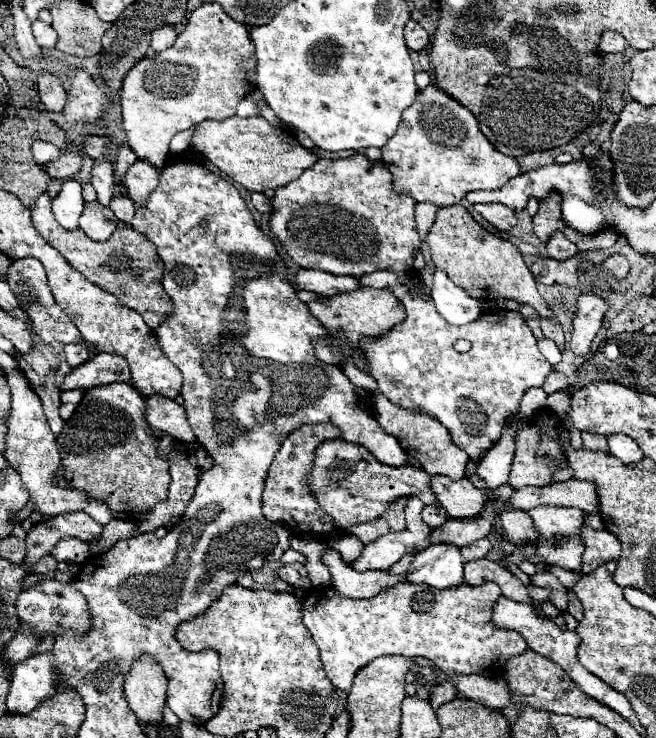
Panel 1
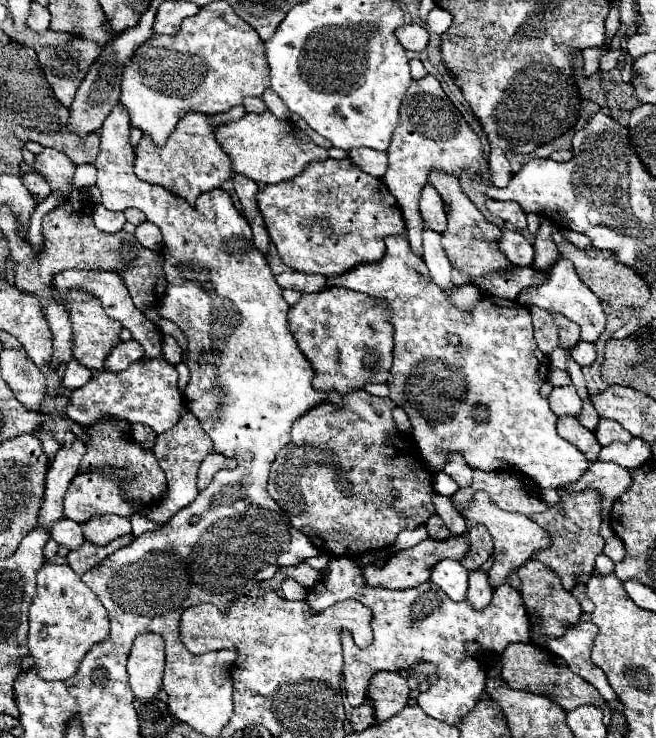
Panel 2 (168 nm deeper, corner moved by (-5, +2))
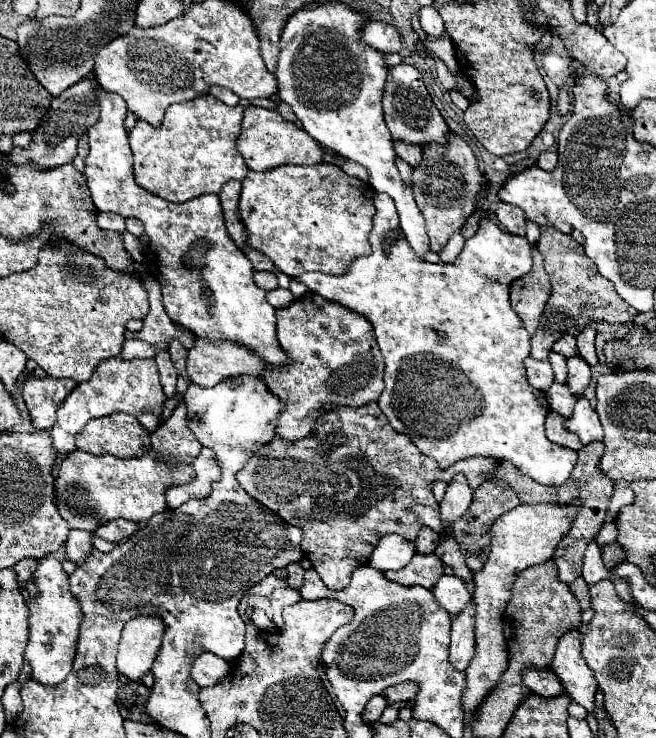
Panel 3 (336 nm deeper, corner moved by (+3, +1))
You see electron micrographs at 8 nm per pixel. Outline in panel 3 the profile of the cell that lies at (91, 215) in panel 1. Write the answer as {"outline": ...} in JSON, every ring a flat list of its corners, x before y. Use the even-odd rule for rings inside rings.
{"outline":[[99,214,97,222,99,222,99,228,103,230,115,230,119,234,125,234,125,218,117,214]]}

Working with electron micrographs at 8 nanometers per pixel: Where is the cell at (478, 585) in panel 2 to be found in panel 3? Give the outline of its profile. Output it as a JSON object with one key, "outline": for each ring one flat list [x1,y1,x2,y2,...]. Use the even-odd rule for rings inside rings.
{"outline":[[471,602,451,622,449,662,459,672,463,672,469,666,471,658,475,656,475,614,475,605]]}

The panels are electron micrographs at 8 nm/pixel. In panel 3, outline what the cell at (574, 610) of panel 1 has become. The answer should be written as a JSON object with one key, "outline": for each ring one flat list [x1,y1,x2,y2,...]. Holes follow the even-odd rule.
{"outline":[[579,576,573,584,569,584,569,588,571,588,571,592,577,596,581,608,587,610,587,608,591,606,591,596,589,596,589,586,587,586,587,582]]}

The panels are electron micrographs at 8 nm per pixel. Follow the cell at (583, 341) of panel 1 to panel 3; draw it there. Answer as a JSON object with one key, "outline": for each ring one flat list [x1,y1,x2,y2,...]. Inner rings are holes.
{"outline":[[573,356,567,360,569,364,569,374,567,374,567,386,571,392,575,392,575,396,583,396,583,392,587,390,589,382,591,382,591,370,589,364,585,360,581,360,581,356]]}

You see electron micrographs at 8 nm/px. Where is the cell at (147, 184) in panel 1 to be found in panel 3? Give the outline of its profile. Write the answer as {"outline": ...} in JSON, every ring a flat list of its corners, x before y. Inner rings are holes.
{"outline":[[205,94,169,106,161,126,157,128,139,118,135,128,129,132,137,184,169,202,187,202,201,194,217,194,229,180,243,180,247,166,235,148,241,132,243,106,249,106,249,100,241,100,231,108]]}

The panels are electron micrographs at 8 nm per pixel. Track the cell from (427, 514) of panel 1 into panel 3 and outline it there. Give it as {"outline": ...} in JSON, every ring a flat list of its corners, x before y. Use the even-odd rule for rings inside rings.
{"outline":[[423,528,423,530,419,532,417,540,415,540,415,550,417,550,419,554,431,554,431,552,435,552,439,540,441,540,441,536,439,536,437,532,433,532,431,528]]}

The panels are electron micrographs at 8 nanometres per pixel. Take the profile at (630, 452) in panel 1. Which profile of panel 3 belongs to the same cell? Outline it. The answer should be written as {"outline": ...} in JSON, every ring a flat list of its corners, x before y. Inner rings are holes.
{"outline":[[579,398,575,404,575,410,569,418,565,418,565,428,573,434,579,436,579,440,583,444,589,444,593,440,601,440,603,438,603,428,599,422,597,412,591,408,587,398]]}

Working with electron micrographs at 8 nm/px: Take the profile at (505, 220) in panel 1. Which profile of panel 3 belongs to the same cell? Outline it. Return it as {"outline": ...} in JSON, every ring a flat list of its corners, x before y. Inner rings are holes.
{"outline":[[501,202,497,206,497,218,501,220,501,224,507,228,509,234,525,234,525,226,527,226,527,218,521,212,521,208,513,206,513,204,505,204]]}

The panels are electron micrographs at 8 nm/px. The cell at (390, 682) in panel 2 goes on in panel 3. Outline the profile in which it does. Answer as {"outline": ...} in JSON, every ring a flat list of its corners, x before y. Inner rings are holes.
{"outline":[[401,682,401,684,397,684,397,686,387,688,383,694,385,694,387,702,389,702,389,704,393,704,393,702,413,700,413,698,417,696,417,692,419,692,419,688,417,688,417,684,415,684,415,682]]}

